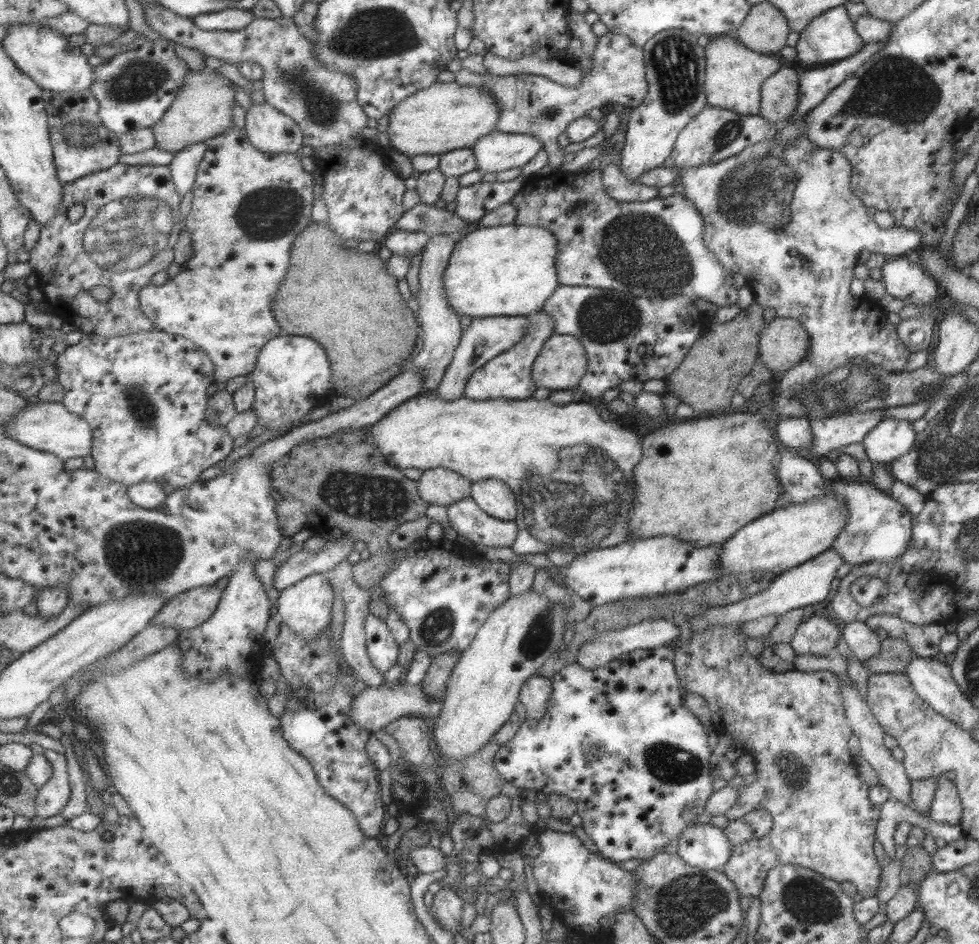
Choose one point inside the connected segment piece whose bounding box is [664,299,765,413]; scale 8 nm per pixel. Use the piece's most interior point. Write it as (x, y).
(707, 377)

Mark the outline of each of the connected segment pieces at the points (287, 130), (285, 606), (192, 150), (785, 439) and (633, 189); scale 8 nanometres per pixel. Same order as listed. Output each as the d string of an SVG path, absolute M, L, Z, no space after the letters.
M251 103L244 115L247 140L266 153L297 153L302 147L302 132L286 114L267 103Z
M324 573L310 574L291 586L279 591L276 612L281 617L281 623L286 624L295 634L305 641L316 639L316 636L330 622L331 602L334 589L324 577Z
M204 142L184 146L174 154L168 164L170 178L180 198L192 188L205 149L206 144Z
M779 418L774 424L775 438L782 448L809 453L811 430L804 418Z
M616 161L601 168L601 186L604 186L609 197L619 202L643 202L657 194L657 188L629 182L618 170Z

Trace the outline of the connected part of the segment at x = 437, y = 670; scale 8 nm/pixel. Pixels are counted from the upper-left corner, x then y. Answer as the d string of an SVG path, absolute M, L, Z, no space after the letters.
M451 651L446 654L439 654L432 658L425 676L421 679L421 690L428 694L430 698L442 700L447 679L457 659L461 656L461 651Z

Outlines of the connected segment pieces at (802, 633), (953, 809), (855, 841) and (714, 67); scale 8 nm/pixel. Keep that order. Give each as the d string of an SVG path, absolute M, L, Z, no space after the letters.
M815 615L799 623L789 644L796 655L827 657L834 653L840 629L824 617Z
M940 774L936 779L938 787L928 810L928 818L939 824L959 825L962 806L956 786L944 774Z
M731 623L728 625L711 625L710 627L693 631L688 642L682 641L677 635L668 648L673 651L673 666L675 667L675 674L677 675L679 686L685 690L686 694L697 694L705 700L708 708L709 720L712 726L717 731L718 736L727 736L733 740L732 746L737 747L734 742L739 740L740 748L744 753L749 753L754 760L754 776L755 779L747 784L740 784L736 788L736 801L732 807L729 807L724 816L727 819L736 819L749 811L763 809L770 814L772 820L771 830L761 838L751 839L741 844L735 845L729 855L729 860L723 866L722 873L729 881L733 882L735 891L739 893L739 898L746 900L748 898L757 897L763 888L766 874L771 868L781 865L783 863L791 864L795 867L809 869L817 874L822 874L824 878L829 878L837 883L851 882L855 886L856 892L862 898L871 898L876 896L876 891L879 884L879 876L881 873L881 866L876 861L876 856L873 854L873 839L876 822L880 815L880 805L872 804L867 799L867 792L869 786L858 775L855 769L853 754L847 749L847 740L852 735L852 730L848 727L848 722L844 719L844 710L842 707L842 700L839 696L838 689L838 675L829 670L817 670L803 672L795 668L785 672L774 672L769 668L765 668L759 663L756 654L748 654L745 650L746 639L743 633L740 633L740 623Z
M727 36L710 38L709 43L704 47L704 57L706 62L704 78L706 104L747 116L759 115L762 82L784 65L781 64L782 61L777 55L764 55L749 50L736 38Z

